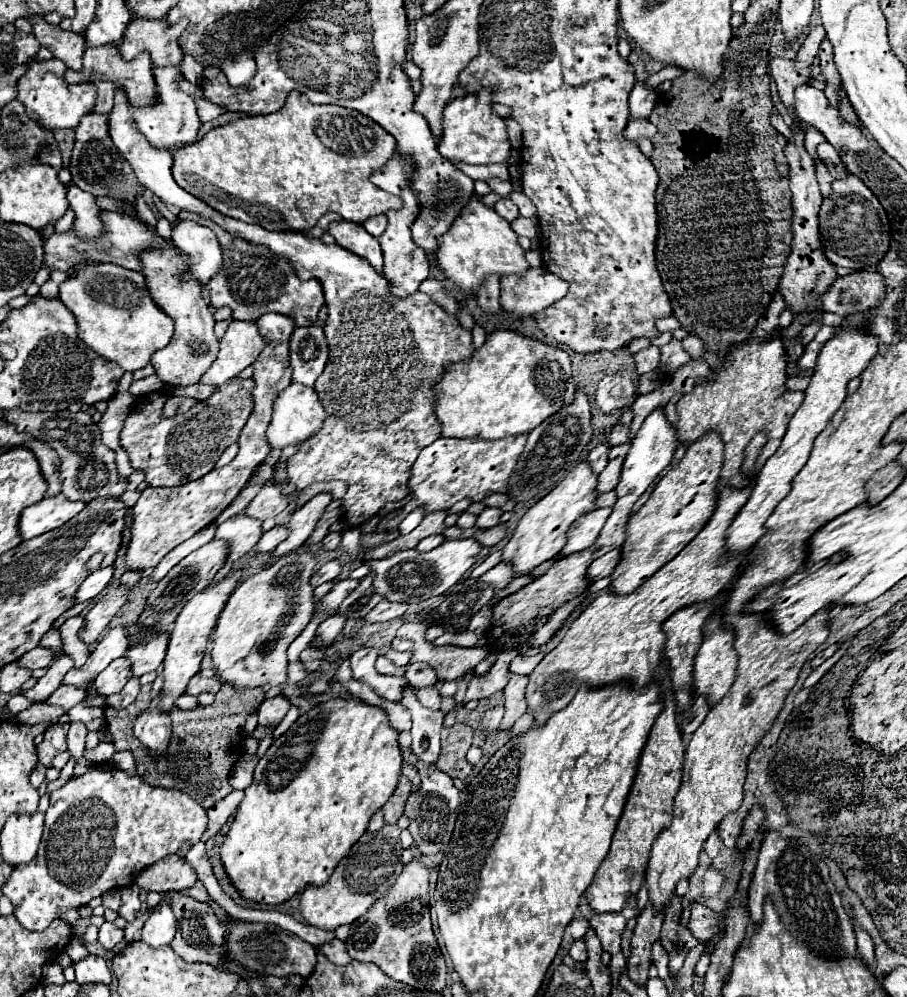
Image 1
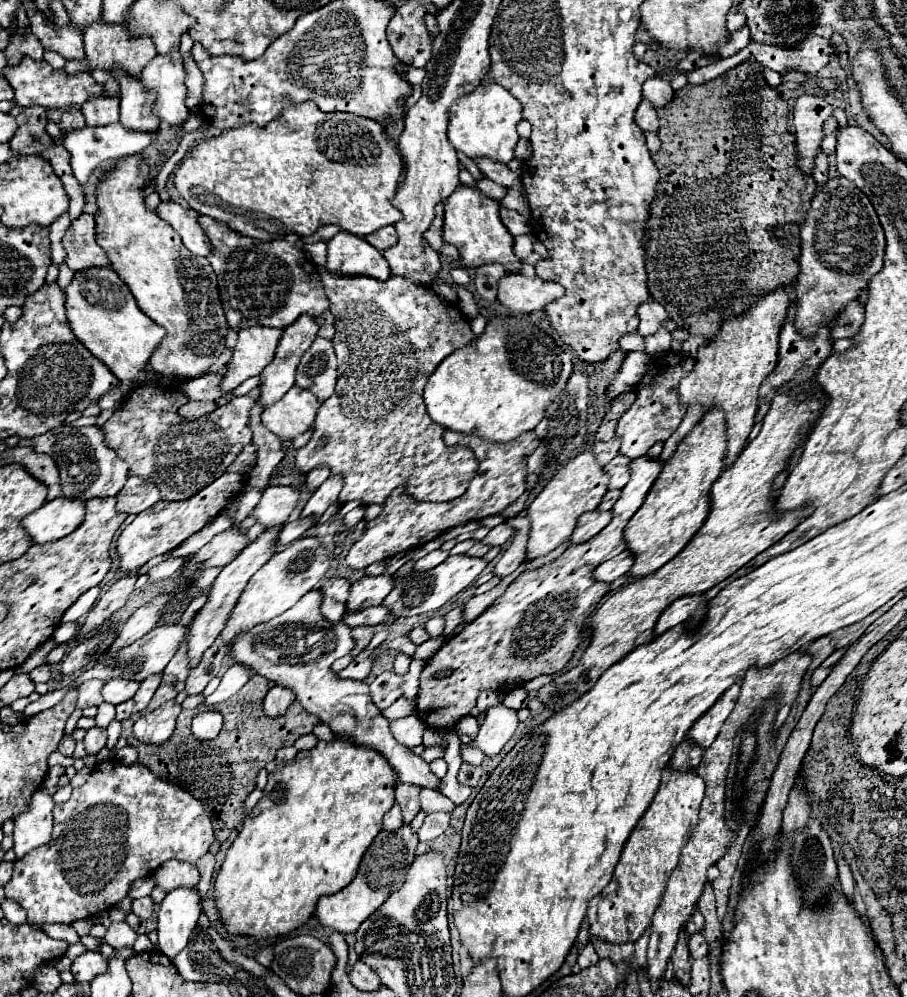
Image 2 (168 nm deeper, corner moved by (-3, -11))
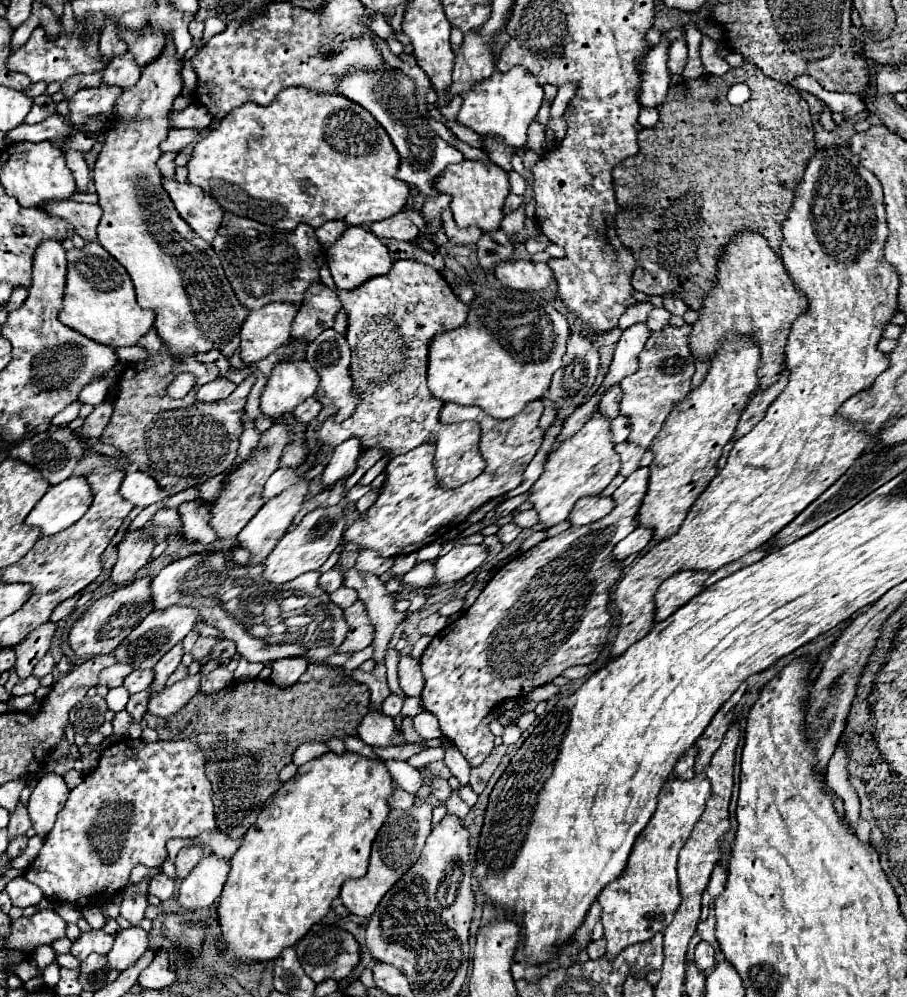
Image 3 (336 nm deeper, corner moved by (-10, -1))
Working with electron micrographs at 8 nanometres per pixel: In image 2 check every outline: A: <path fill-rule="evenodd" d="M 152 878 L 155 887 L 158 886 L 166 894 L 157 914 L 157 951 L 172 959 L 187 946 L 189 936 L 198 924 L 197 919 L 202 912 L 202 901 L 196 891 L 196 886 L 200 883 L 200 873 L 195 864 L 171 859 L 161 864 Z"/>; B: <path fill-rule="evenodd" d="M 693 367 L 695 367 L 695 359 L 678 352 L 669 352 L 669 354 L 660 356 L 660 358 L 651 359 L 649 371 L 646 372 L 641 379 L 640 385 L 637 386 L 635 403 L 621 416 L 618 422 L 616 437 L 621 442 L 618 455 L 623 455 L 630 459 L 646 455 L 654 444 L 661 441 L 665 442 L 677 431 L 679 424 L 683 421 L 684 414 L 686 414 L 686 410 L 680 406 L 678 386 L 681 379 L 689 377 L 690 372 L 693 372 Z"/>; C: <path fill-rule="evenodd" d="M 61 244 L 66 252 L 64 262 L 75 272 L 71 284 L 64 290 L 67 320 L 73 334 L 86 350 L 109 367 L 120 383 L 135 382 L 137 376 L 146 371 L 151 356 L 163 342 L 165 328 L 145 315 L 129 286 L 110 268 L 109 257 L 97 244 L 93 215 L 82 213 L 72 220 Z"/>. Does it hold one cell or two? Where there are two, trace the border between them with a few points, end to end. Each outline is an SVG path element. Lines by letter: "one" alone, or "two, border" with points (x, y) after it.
A: two, border (195, 889), (177, 887), (166, 894)
B: one
C: two, border (109, 267), (94, 266), (75, 272)

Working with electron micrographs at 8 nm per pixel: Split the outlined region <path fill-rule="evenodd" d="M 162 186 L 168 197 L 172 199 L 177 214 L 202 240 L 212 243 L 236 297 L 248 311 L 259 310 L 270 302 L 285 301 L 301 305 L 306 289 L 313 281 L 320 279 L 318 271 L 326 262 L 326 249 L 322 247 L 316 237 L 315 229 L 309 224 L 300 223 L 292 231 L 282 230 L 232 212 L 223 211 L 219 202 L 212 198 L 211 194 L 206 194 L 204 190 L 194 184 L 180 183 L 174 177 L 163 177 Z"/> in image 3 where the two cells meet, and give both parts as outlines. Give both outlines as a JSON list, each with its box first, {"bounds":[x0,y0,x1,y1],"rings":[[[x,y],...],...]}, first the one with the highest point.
[{"bounds":[162,177,225,243],"rings":[[[163,177],[162,186],[172,199],[177,214],[202,240],[212,243],[224,219],[225,211],[219,202],[198,186],[180,183],[174,177]]]},{"bounds":[212,211,326,311],"rings":[[[225,211],[222,225],[212,239],[212,247],[221,260],[224,273],[236,297],[248,311],[259,310],[270,302],[285,301],[301,305],[306,289],[313,281],[320,279],[318,271],[326,262],[326,249],[322,247],[316,237],[315,229],[309,224],[300,223],[295,230],[288,231],[228,211]]]}]

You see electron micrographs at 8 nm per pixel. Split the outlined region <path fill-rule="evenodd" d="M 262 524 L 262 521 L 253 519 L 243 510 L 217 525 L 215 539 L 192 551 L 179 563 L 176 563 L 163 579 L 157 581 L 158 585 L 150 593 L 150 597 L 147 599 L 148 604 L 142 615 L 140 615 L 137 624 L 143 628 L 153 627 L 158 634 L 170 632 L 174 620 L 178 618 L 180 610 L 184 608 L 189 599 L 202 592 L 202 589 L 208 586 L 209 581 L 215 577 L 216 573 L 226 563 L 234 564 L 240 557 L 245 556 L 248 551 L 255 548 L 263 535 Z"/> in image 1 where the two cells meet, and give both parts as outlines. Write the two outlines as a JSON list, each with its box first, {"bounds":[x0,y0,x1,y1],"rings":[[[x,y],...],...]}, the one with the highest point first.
[{"bounds":[215,510,263,564],"rings":[[[243,510],[217,525],[215,539],[224,540],[229,545],[227,563],[234,564],[255,548],[263,535],[262,524]]]},{"bounds":[137,539,229,634],"rings":[[[212,539],[202,547],[192,551],[188,556],[176,563],[163,579],[157,581],[154,591],[150,593],[147,599],[147,605],[142,615],[140,615],[137,624],[143,628],[154,628],[158,634],[170,632],[174,624],[174,620],[178,618],[180,610],[184,608],[186,602],[194,595],[202,592],[227,563],[229,554],[229,545],[221,539]]]}]

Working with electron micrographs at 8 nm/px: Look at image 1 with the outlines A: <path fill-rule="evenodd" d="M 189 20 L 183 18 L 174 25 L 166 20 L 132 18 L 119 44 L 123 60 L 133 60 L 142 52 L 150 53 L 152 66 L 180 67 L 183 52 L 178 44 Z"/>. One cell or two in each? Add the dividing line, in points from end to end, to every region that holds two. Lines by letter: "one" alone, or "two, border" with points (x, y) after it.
A: one

